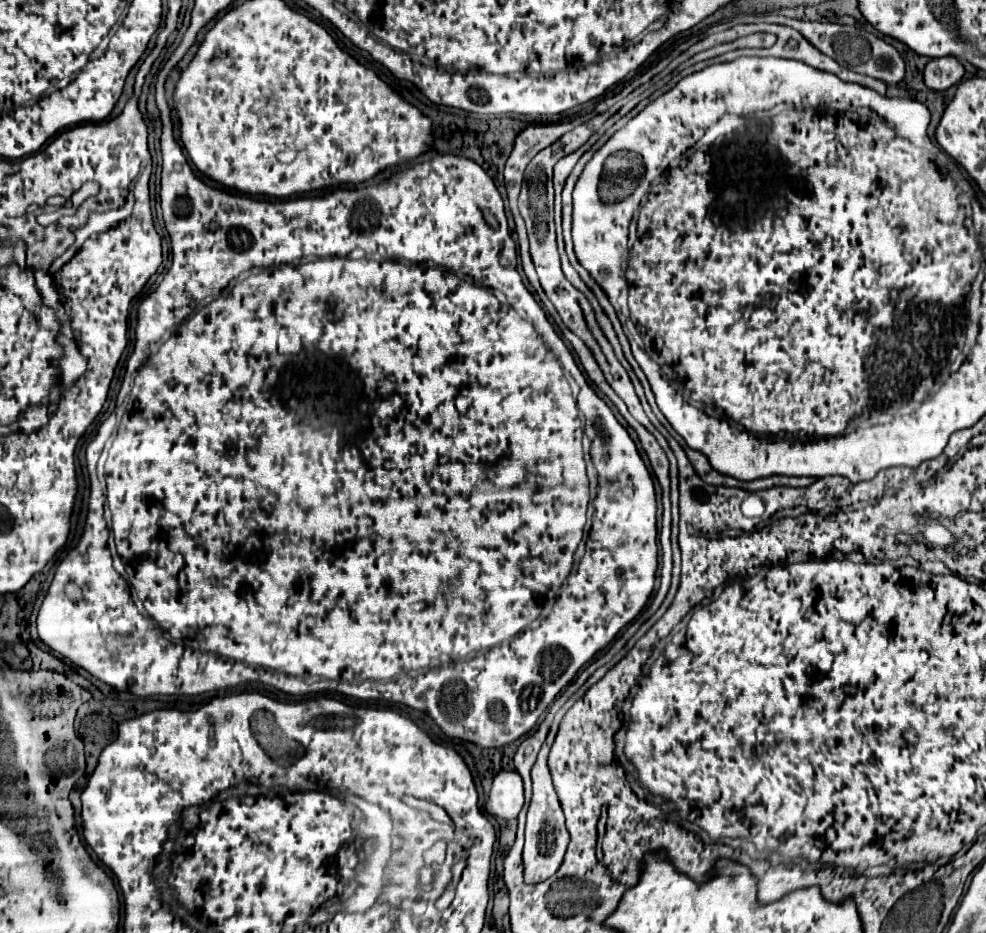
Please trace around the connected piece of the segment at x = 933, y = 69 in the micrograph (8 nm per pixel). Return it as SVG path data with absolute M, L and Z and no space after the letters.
M945 56L945 58L929 60L923 74L925 74L925 84L931 90L943 92L943 90L955 86L963 78L965 70L963 70L963 66L961 66L961 62L957 58Z

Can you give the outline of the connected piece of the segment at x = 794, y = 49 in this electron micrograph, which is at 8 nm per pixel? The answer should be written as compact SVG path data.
M737 24L737 26L735 26L735 28L731 28L731 30L725 30L725 32L719 32L719 34L707 36L707 38L703 38L701 42L697 42L695 46L691 46L685 54L681 54L681 62L683 62L683 60L687 60L687 58L691 58L691 56L695 56L697 52L703 52L703 50L707 50L707 48L713 48L715 44L731 42L731 40L735 40L735 38L741 38L741 36L747 36L747 34L755 34L755 32L771 32L771 34L775 34L775 36L777 36L777 56L781 56L781 58L801 60L801 62L805 62L805 64L813 66L813 68L819 68L819 70L825 70L825 72L835 74L835 76L839 76L839 78L841 78L841 80L845 80L845 82L855 82L855 84L861 84L861 86L873 88L873 90L875 90L875 92L879 92L879 94L885 94L885 90L887 90L885 82L881 82L881 80L877 80L877 78L871 78L871 76L861 76L861 74L851 72L851 70L847 70L847 68L841 68L837 62L829 60L829 56L825 56L825 54L817 52L817 48L813 48L813 44L809 44L809 40L805 40L805 36L801 36L797 30L793 30L793 28L785 28L785 26L781 26L781 24Z

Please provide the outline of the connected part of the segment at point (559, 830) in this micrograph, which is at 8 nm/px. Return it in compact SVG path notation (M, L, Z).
M553 724L539 756L537 762L531 770L531 778L533 778L533 798L531 798L531 806L527 812L527 828L525 828L525 848L523 848L523 864L525 864L525 882L527 884L537 884L547 880L549 876L553 876L557 872L557 868L563 862L567 844L569 844L569 832L565 828L565 816L561 810L561 804L557 800L557 792L553 788L553 780L551 780L551 772L547 766L547 756L549 756L549 748L555 740L557 734L557 724Z

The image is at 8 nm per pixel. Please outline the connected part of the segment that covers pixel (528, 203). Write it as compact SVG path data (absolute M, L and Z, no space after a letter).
M581 124L581 126L577 126L575 130L571 130L571 132L567 132L565 136L561 136L561 138L559 138L555 144L551 144L549 148L541 150L541 152L529 162L529 166L527 166L527 170L525 170L525 178L523 178L521 196L519 196L519 210L521 210L521 216L523 216L525 224L527 224L527 234L529 234L529 242L531 242L531 256L533 256L533 262L535 262L535 268L537 268L537 274L539 274L539 280L541 280L541 286L543 286L545 294L549 296L549 300L553 302L553 306L557 308L561 320L563 320L565 326L567 326L573 334L577 334L577 336L585 342L585 346L593 352L599 368L601 368L603 374L605 374L605 380L607 380L609 386L617 392L617 396L627 404L629 412L657 438L657 442L661 444L661 448L671 456L671 448L669 448L667 440L653 428L653 424L651 424L649 418L645 416L645 412L643 412L643 408L641 408L641 402L639 402L639 398L637 398L637 394L635 394L635 390L633 390L633 384L631 384L627 372L623 370L623 372L619 372L619 374L611 374L611 366L607 364L607 360L605 360L599 344L597 344L595 338L591 336L591 332L589 332L589 328L587 328L587 324L585 324L583 312L581 312L581 308L579 308L579 302L577 302L577 300L583 298L583 294L581 294L577 288L573 288L573 286L567 282L567 278L563 276L563 272L561 272L561 262L559 262L559 252L557 252L557 242L555 242L555 224L553 224L553 182L551 182L551 178L553 178L553 166L555 166L563 156L567 156L567 154L575 152L579 146L583 146L583 144L589 140L591 134L593 134L591 126L589 126L589 124Z

